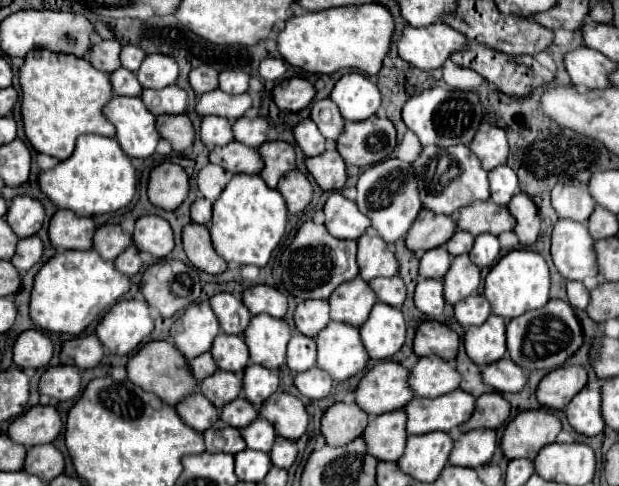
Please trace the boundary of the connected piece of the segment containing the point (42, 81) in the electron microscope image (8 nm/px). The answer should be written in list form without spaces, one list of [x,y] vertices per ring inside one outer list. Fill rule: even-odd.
[[[37,49],[25,57],[25,65],[19,69],[19,79],[23,89],[21,113],[25,135],[35,151],[63,161],[73,153],[79,135],[97,133],[115,137],[115,127],[103,115],[103,107],[113,97],[111,79],[87,59]]]

